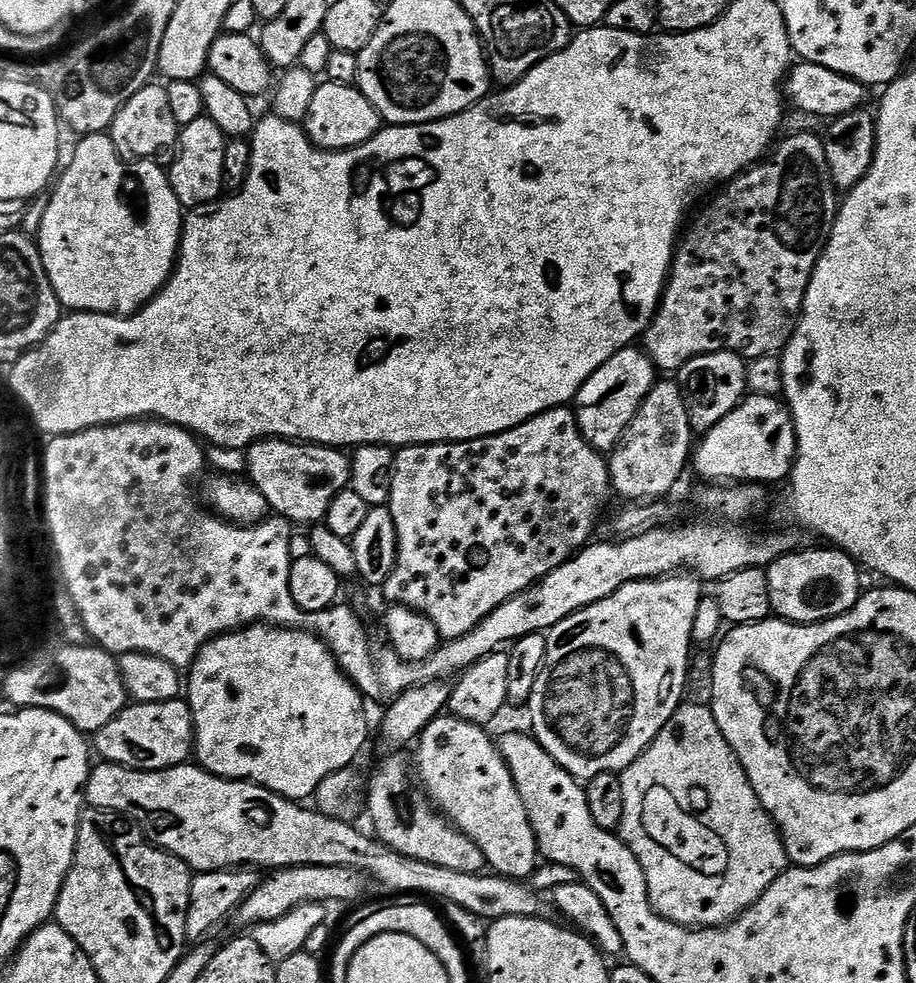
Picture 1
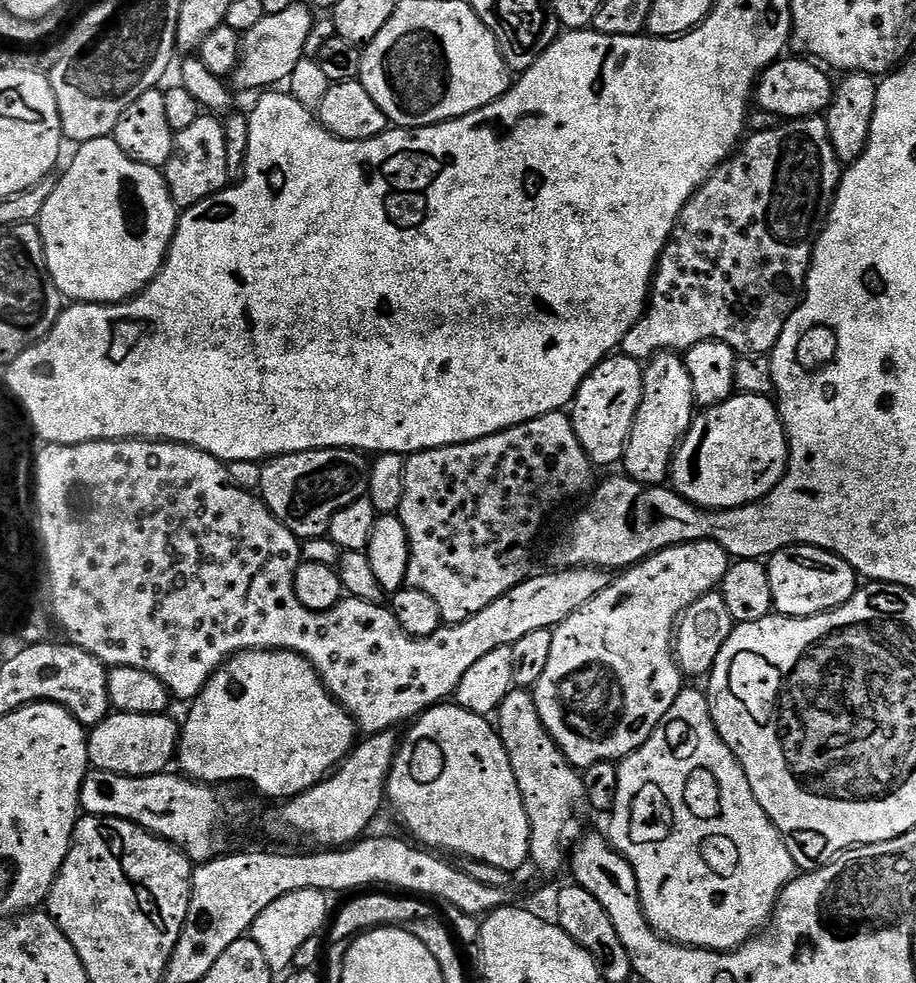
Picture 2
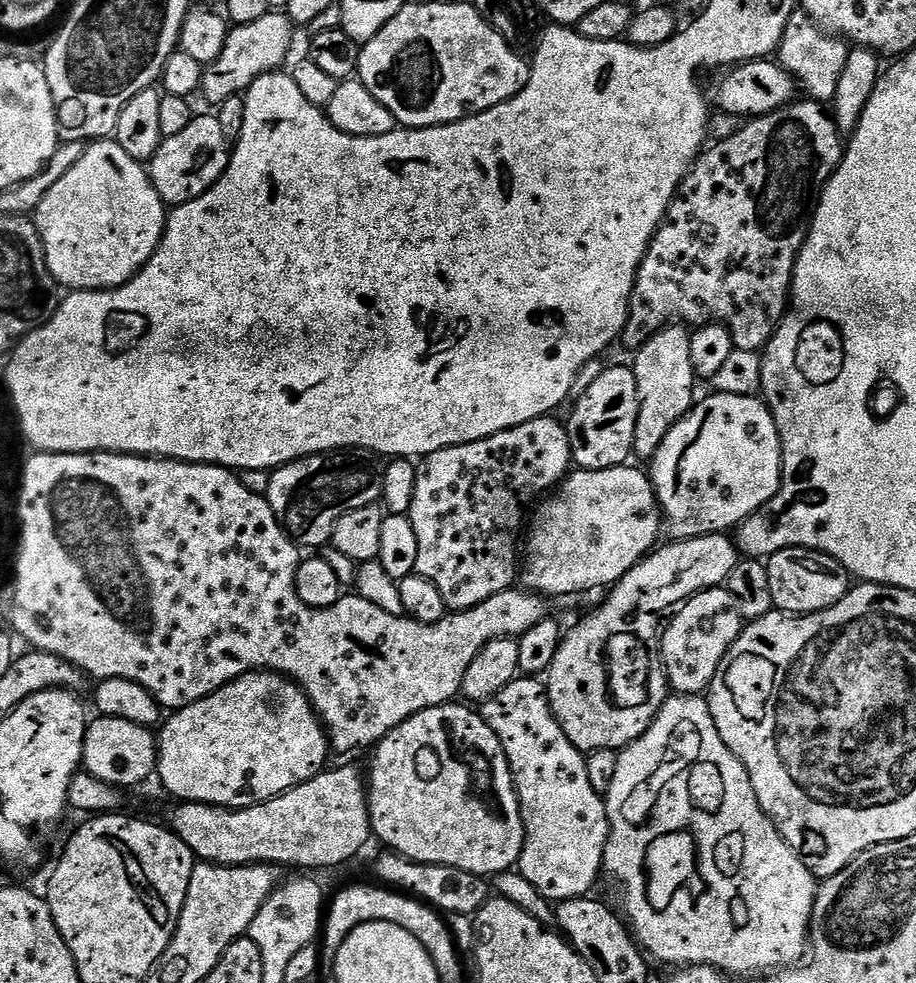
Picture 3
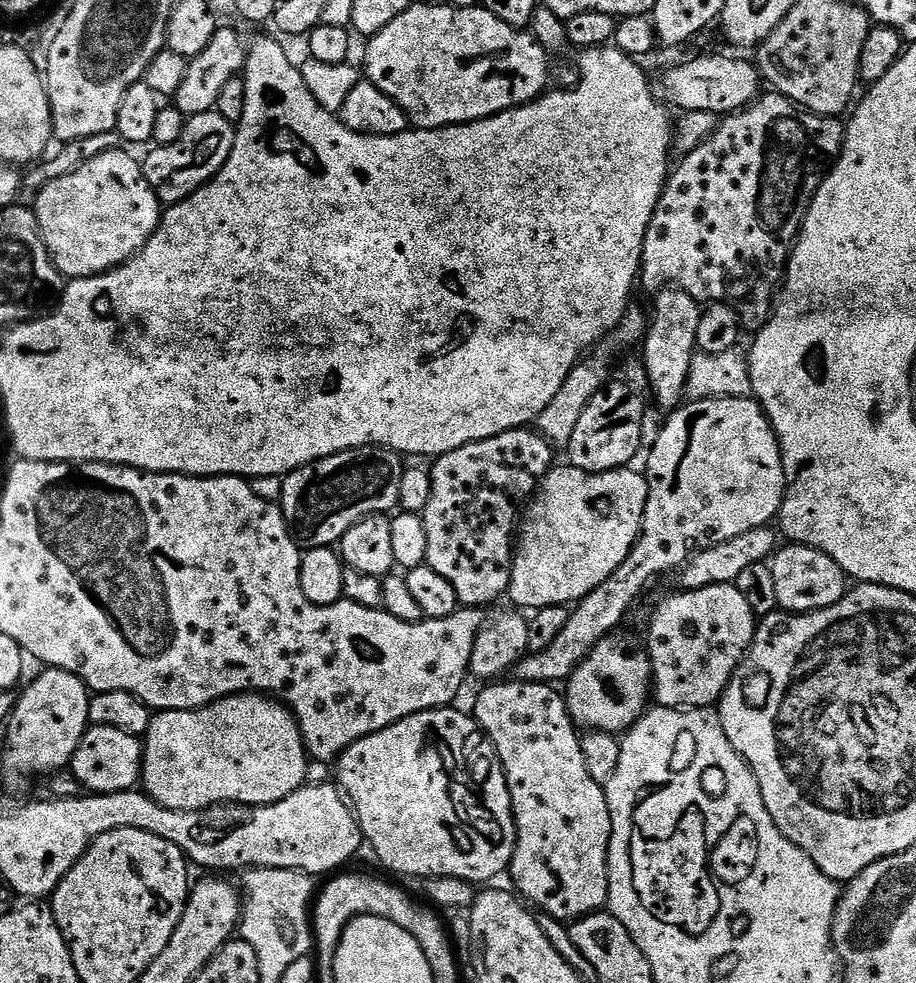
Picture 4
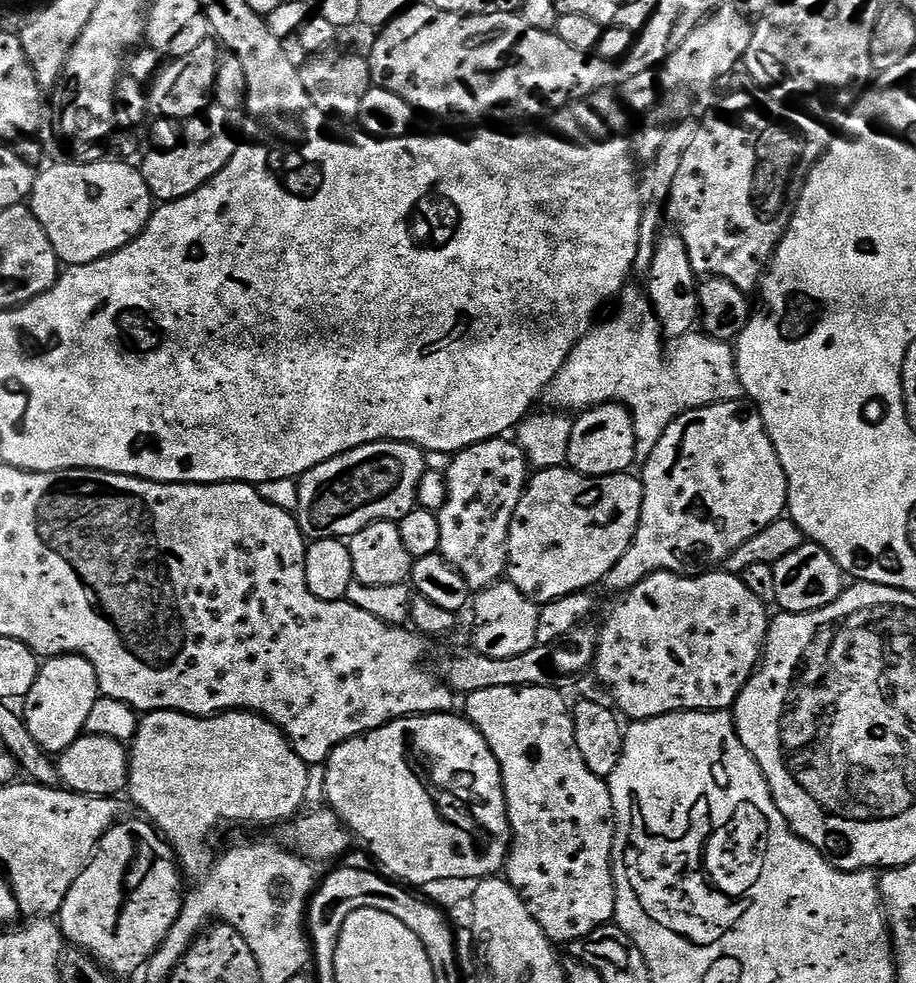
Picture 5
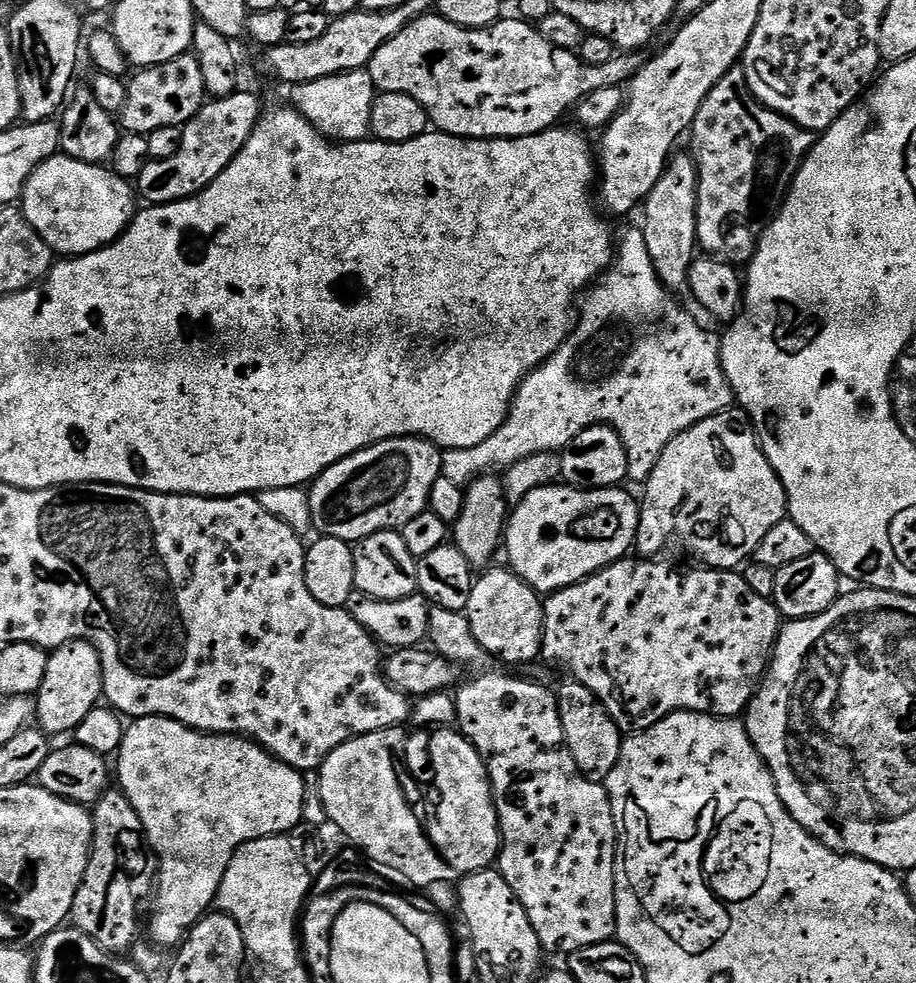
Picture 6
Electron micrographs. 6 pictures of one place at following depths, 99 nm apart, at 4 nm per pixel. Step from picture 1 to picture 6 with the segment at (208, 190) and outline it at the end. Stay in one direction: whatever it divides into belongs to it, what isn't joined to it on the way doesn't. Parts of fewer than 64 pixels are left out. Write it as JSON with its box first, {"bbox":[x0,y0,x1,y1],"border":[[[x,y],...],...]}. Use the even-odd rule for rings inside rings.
{"bbox":[138,90,262,205],"border":[[[238,90],[233,96],[221,100],[209,99],[198,115],[184,125],[182,150],[178,150],[174,158],[149,159],[144,169],[138,173],[139,195],[143,199],[145,196],[148,199],[145,201],[149,205],[173,204],[179,200],[189,200],[203,188],[210,187],[218,178],[218,174],[222,174],[222,170],[230,166],[233,158],[246,146],[262,111],[259,98],[252,92],[244,91]]]}

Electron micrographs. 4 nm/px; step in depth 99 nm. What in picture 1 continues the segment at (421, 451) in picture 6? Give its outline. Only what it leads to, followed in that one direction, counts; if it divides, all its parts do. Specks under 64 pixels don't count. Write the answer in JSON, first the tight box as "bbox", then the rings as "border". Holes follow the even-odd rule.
{"bbox":[247,440,352,526],"border":[[[259,440],[247,449],[247,479],[266,498],[275,515],[296,526],[321,523],[330,510],[330,502],[352,483],[352,461],[347,451],[326,444],[309,444],[295,440]]]}

